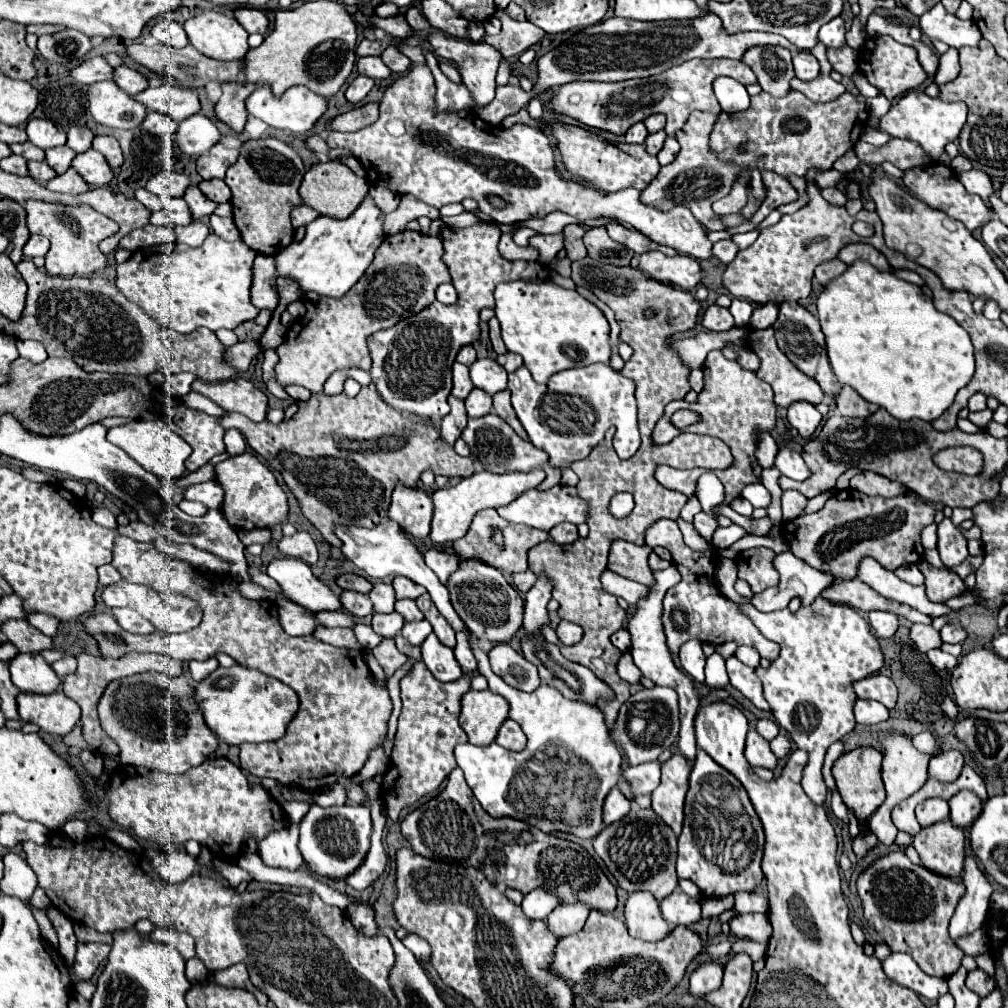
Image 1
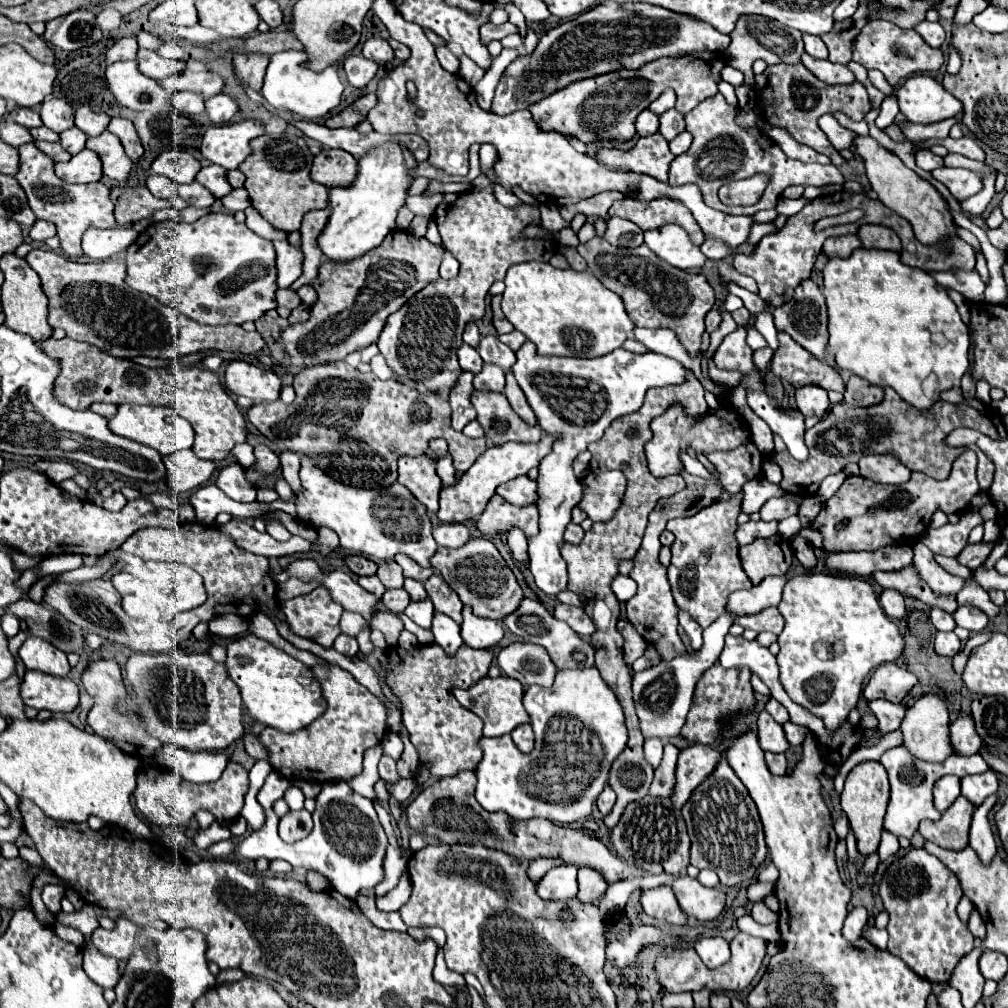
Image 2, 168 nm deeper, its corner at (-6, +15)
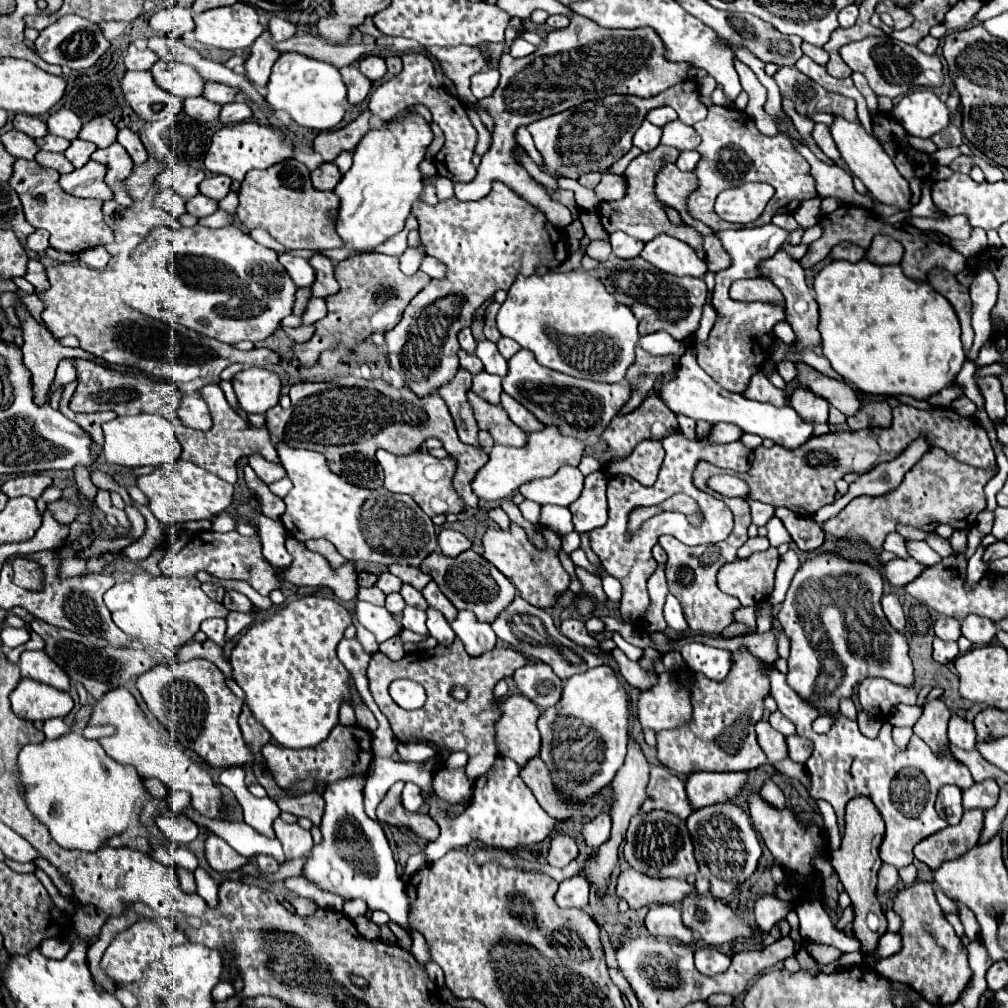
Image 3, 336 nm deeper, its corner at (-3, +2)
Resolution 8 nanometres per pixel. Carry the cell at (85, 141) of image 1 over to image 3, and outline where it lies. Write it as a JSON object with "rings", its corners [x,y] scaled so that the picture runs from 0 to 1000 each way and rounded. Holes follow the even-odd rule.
{"rings":[[[96,115],[92,119],[88,119],[86,123],[82,123],[78,137],[80,139],[88,139],[92,141],[96,147],[106,147],[108,143],[114,141],[116,135],[116,127],[112,125],[112,121],[106,115]]]}

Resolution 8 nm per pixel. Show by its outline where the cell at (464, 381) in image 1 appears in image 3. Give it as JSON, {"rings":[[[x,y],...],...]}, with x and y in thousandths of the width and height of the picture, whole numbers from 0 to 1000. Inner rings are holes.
{"rings":[[[455,347],[455,359],[457,359],[457,365],[467,369],[467,373],[473,373],[475,369],[479,369],[479,361],[471,351],[463,351],[463,349]]]}

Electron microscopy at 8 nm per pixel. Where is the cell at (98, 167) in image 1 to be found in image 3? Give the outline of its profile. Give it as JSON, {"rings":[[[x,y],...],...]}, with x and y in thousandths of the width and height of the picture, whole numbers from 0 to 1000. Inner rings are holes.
{"rings":[[[116,141],[102,147],[102,149],[94,149],[90,153],[90,159],[100,161],[106,165],[106,175],[104,175],[104,183],[110,185],[112,188],[112,196],[116,202],[120,204],[130,204],[132,196],[128,196],[128,190],[124,188],[124,181],[128,177],[128,171],[132,171],[132,161],[128,157],[128,153],[124,151],[122,145],[118,145]]]}

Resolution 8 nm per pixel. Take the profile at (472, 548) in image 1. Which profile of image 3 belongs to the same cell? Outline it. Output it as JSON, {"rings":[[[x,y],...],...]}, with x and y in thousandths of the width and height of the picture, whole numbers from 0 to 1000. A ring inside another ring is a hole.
{"rings":[[[521,496],[521,498],[515,500],[515,506],[519,508],[519,514],[525,516],[527,520],[533,520],[533,516],[535,516],[535,504],[537,502],[533,498],[527,498],[527,496]]]}

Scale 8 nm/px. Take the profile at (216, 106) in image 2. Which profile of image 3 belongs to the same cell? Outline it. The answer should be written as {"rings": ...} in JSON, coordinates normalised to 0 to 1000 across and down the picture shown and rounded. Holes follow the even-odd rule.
{"rings":[[[229,101],[229,103],[221,103],[219,105],[219,113],[217,113],[217,121],[219,123],[235,123],[241,119],[249,117],[249,107],[243,101]]]}

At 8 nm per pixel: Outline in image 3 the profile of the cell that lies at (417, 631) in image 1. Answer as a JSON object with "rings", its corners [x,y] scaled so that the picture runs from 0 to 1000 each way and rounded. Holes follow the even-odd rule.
{"rings":[[[402,601],[400,611],[398,611],[398,619],[400,619],[404,625],[410,625],[410,627],[414,627],[414,629],[418,629],[418,631],[422,631],[422,629],[424,629],[422,615],[424,615],[424,609],[422,609],[418,603]]]}

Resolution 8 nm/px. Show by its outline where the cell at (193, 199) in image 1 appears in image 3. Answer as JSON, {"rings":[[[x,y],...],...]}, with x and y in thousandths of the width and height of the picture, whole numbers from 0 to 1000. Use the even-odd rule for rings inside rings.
{"rings":[[[207,175],[199,181],[197,190],[201,194],[207,194],[209,198],[221,198],[229,190],[229,177],[227,175]]]}

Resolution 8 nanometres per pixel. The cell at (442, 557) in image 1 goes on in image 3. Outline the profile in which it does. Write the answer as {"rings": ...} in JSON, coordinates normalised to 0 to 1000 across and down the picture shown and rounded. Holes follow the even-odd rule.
{"rings":[[[441,524],[441,526],[438,526],[438,530],[436,530],[436,546],[441,550],[441,552],[455,552],[459,546],[465,546],[467,544],[467,536],[461,532],[461,530],[457,530],[457,528],[451,528],[451,526],[445,526],[445,524]]]}

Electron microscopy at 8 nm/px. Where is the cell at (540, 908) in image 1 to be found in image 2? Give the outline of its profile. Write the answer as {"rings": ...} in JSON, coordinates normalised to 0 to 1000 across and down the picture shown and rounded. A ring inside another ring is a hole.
{"rings":[[[567,856],[556,858],[548,864],[544,864],[536,876],[534,876],[534,886],[540,892],[567,892],[573,888],[573,874],[571,874],[571,864],[573,860]]]}

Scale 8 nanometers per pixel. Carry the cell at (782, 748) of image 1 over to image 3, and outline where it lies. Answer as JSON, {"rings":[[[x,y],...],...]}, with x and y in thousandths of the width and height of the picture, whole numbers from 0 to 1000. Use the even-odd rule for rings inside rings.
{"rings":[[[791,728],[781,730],[781,740],[783,740],[783,752],[785,752],[787,756],[795,756],[795,758],[797,758],[797,756],[805,750],[805,746],[807,746],[807,736],[801,734],[801,732],[797,732],[797,730],[791,730]]]}

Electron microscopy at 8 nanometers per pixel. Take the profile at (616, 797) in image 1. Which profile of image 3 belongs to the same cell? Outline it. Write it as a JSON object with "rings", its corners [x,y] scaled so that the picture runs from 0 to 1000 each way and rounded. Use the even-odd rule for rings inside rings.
{"rings":[[[594,806],[586,815],[582,815],[582,817],[578,819],[580,835],[582,835],[584,839],[592,841],[592,839],[596,839],[598,835],[602,835],[604,823],[606,823],[606,812],[604,812],[604,808]]]}

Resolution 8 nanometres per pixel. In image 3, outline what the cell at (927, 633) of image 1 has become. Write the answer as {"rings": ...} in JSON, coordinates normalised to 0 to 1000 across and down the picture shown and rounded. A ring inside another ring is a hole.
{"rings":[[[934,611],[930,617],[928,617],[928,631],[938,635],[938,637],[943,637],[943,635],[949,635],[953,631],[953,625],[951,625],[951,617],[947,613],[939,613],[939,611]]]}

